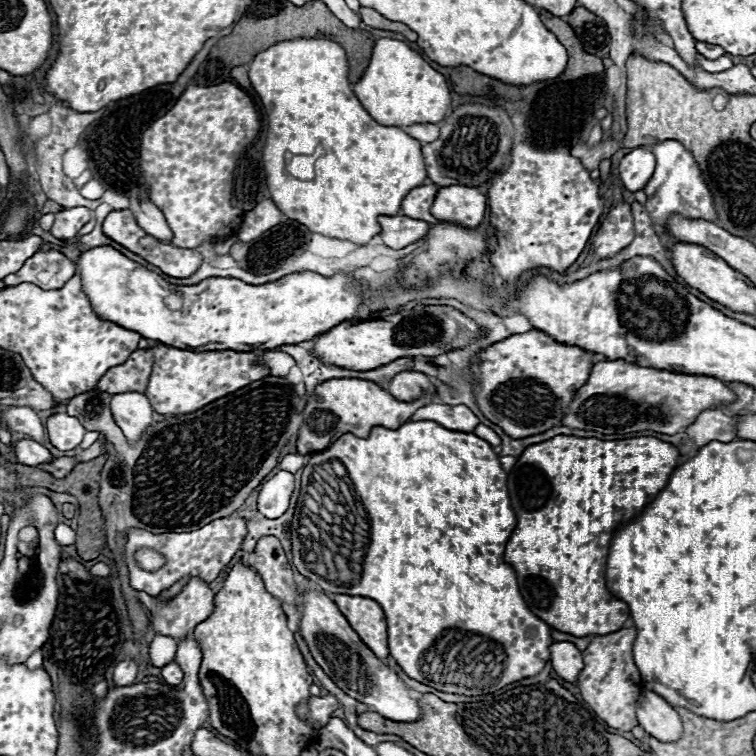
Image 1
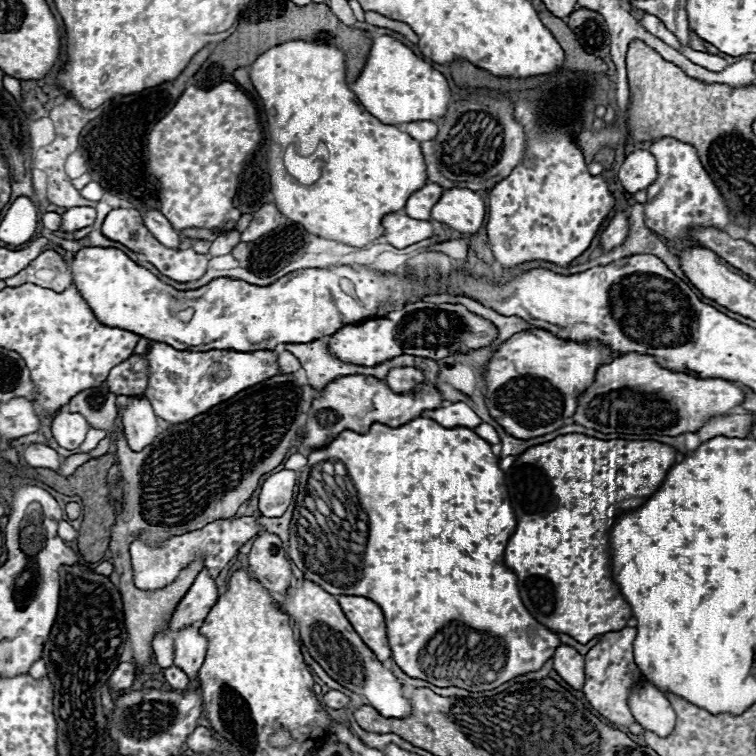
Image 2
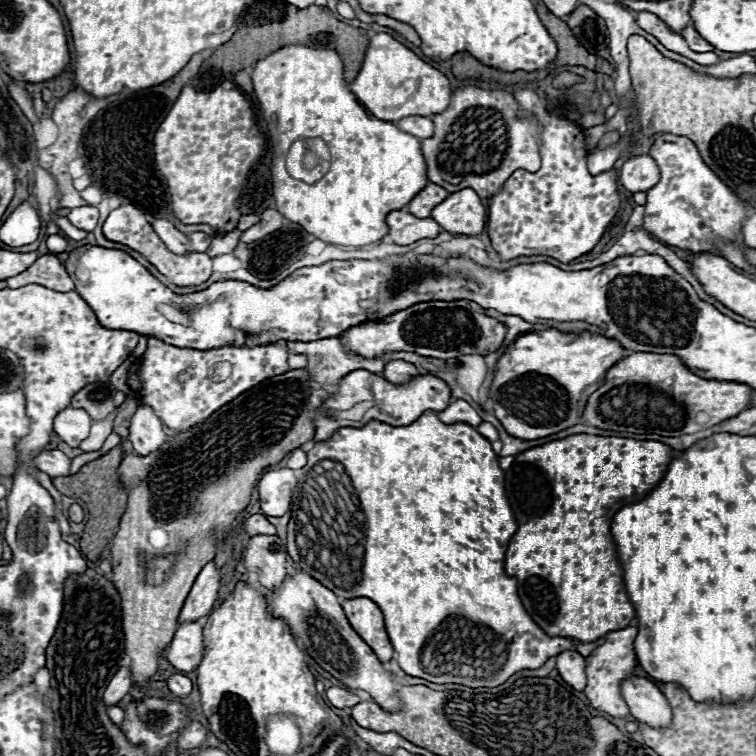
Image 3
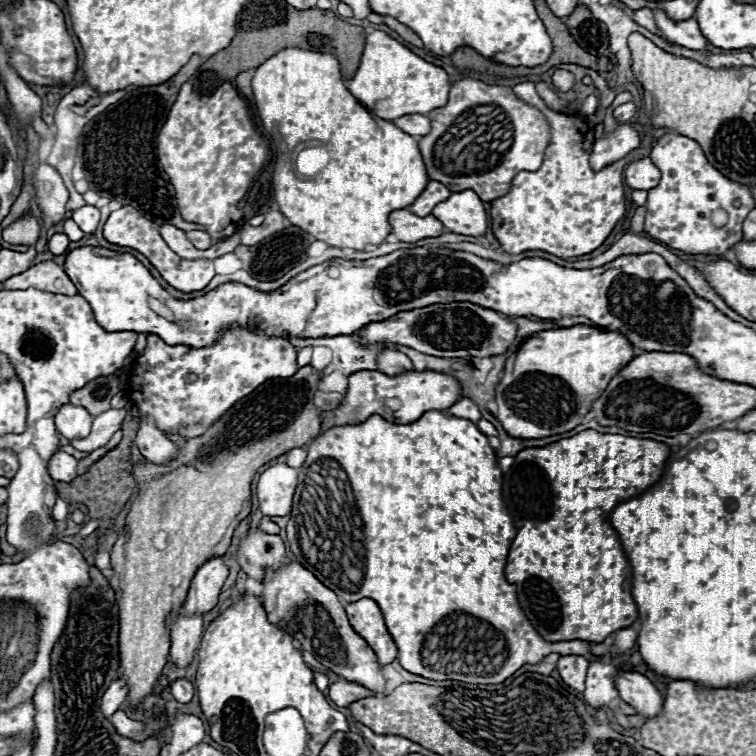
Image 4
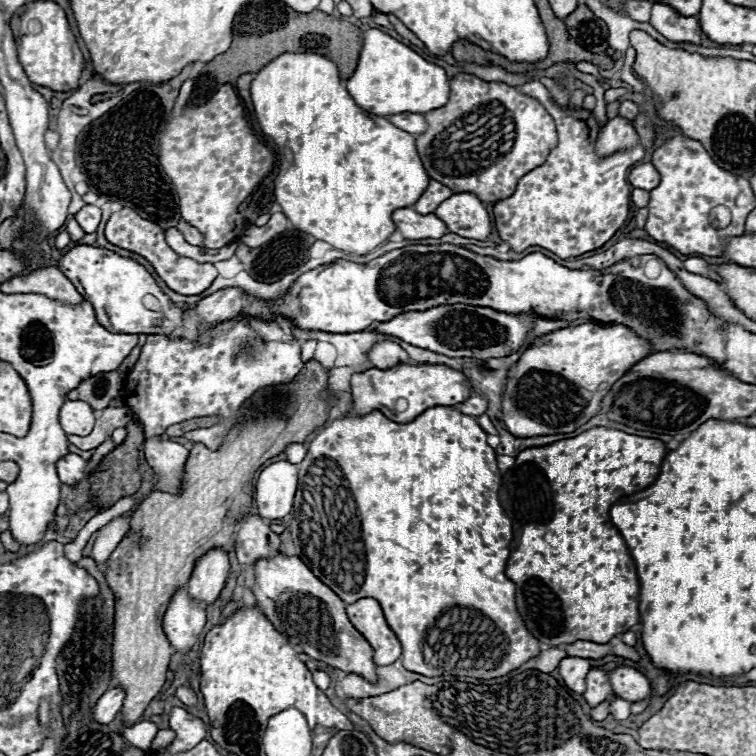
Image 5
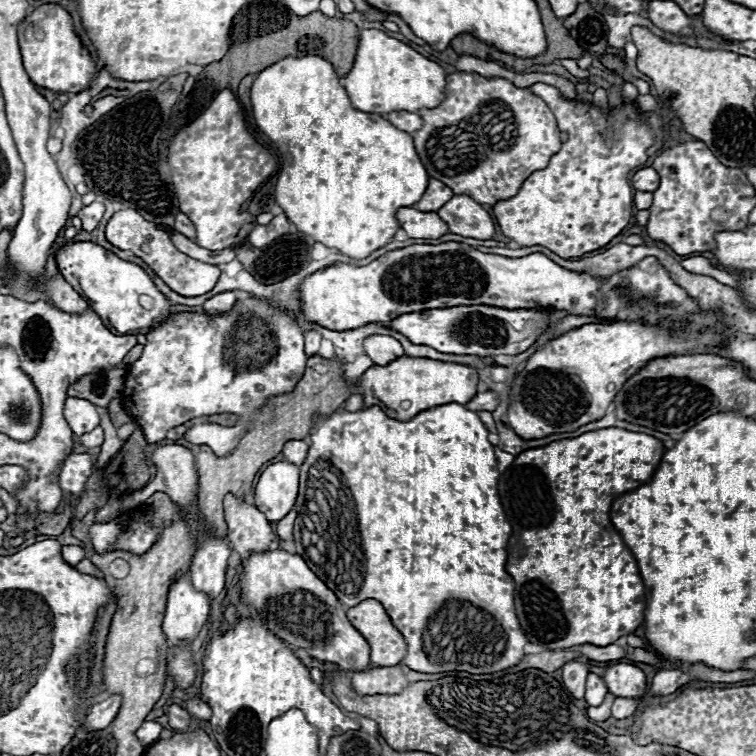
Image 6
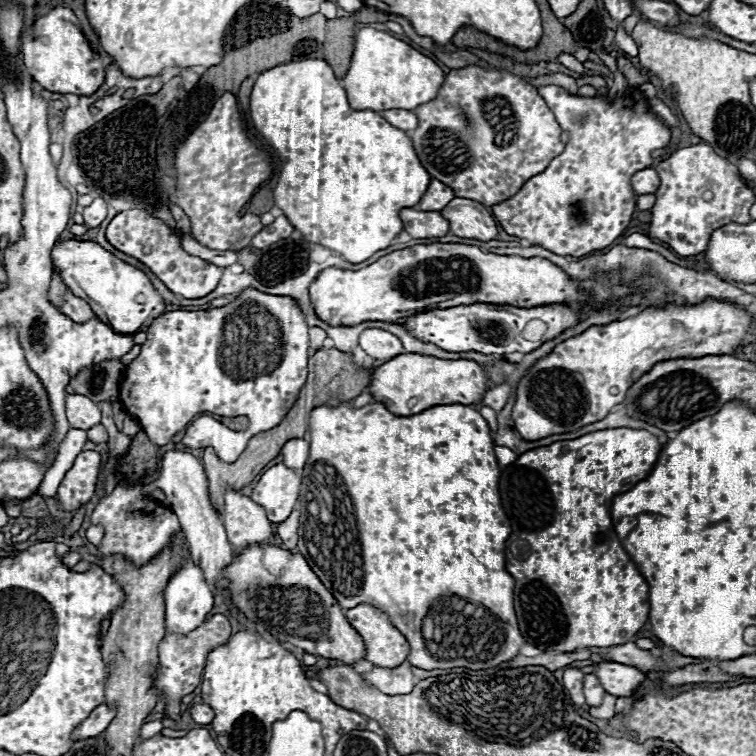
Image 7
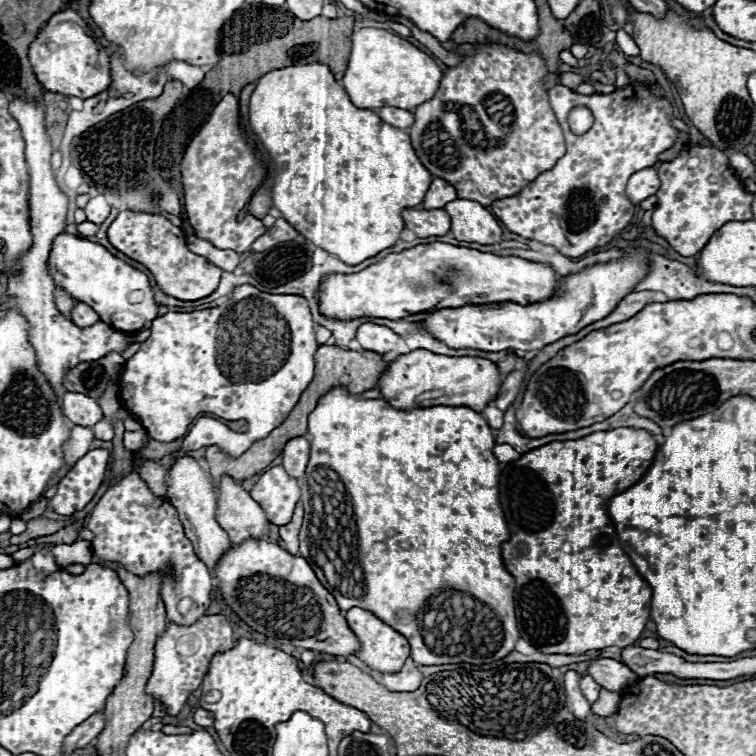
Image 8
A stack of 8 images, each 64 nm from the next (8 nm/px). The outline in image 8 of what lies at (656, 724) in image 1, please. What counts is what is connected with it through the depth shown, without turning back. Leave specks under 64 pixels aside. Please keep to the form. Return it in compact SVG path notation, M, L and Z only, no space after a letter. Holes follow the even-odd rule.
M600 658L600 660L590 660L588 674L606 690L612 692L622 692L630 682L636 682L638 676L622 662L612 660L612 658Z

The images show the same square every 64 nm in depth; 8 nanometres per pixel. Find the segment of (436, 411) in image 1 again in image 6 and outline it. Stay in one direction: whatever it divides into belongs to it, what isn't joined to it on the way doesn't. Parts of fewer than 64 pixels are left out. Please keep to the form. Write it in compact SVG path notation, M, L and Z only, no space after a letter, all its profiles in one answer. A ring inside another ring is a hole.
M488 390L488 392L480 392L480 394L476 394L476 396L466 404L466 408L472 408L474 412L480 412L480 410L490 410L490 412L494 412L498 404L500 404L498 392Z

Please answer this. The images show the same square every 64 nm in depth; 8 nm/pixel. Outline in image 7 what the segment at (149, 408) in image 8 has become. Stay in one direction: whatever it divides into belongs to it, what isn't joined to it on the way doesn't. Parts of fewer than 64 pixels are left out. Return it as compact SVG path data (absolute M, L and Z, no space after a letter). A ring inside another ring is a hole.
M246 288L242 290L230 304L222 306L222 308L210 308L210 310L198 310L198 312L184 312L184 310L178 310L178 312L166 312L162 316L158 316L150 330L148 330L148 340L142 344L142 352L140 356L136 356L128 366L126 366L126 376L124 376L124 384L122 384L122 390L120 390L120 402L124 404L126 412L132 414L142 430L150 436L150 440L154 444L168 444L172 440L174 434L178 434L180 430L184 430L192 418L196 418L198 414L202 412L210 412L210 414L218 414L218 416L228 416L228 418L234 418L234 416L246 416L248 418L248 428L242 432L242 434L230 434L230 430L218 422L218 420L194 420L188 428L186 428L186 434L182 438L184 446L188 448L206 448L206 446L212 446L216 450L216 454L224 460L224 462L234 462L242 452L244 448L248 446L248 440L256 434L262 434L270 428L274 428L276 424L280 424L280 420L284 418L284 414L292 408L292 404L296 402L296 396L298 392L302 390L302 386L306 384L308 380L308 358L310 358L310 336L308 336L308 322L306 322L306 316L302 312L302 308L298 306L298 302L294 298L288 298L288 296L272 296L272 294L264 294L264 292L258 292L254 288Z

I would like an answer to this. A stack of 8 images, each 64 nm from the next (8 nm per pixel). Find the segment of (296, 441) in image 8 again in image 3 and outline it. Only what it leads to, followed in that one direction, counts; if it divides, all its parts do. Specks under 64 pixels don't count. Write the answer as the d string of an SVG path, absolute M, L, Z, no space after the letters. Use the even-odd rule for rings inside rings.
M300 448L292 450L292 454L290 454L290 458L288 458L288 468L300 470L304 464L306 464L306 452L302 452Z

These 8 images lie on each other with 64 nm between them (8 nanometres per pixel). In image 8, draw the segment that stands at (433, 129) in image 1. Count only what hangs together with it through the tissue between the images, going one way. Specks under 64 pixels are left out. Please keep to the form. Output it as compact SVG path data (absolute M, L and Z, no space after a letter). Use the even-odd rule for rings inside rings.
M384 106L374 110L386 124L396 126L396 128L410 128L414 124L414 116L410 110L402 110L402 108L394 108L394 106Z

